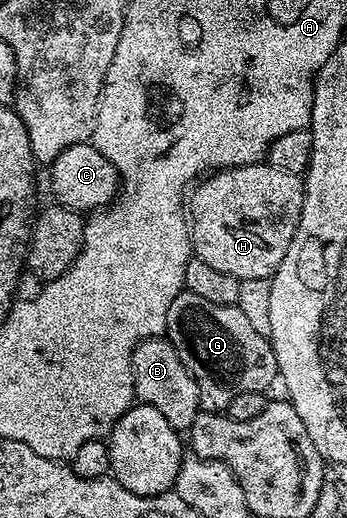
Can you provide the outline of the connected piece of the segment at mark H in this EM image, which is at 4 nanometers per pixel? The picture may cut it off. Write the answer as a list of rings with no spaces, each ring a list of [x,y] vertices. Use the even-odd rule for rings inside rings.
[[[265,162],[225,168],[204,177],[191,192],[191,239],[196,259],[207,262],[207,266],[222,274],[231,274],[236,280],[269,280],[283,262],[287,246],[291,246],[304,197],[303,184],[298,177],[275,170]]]

